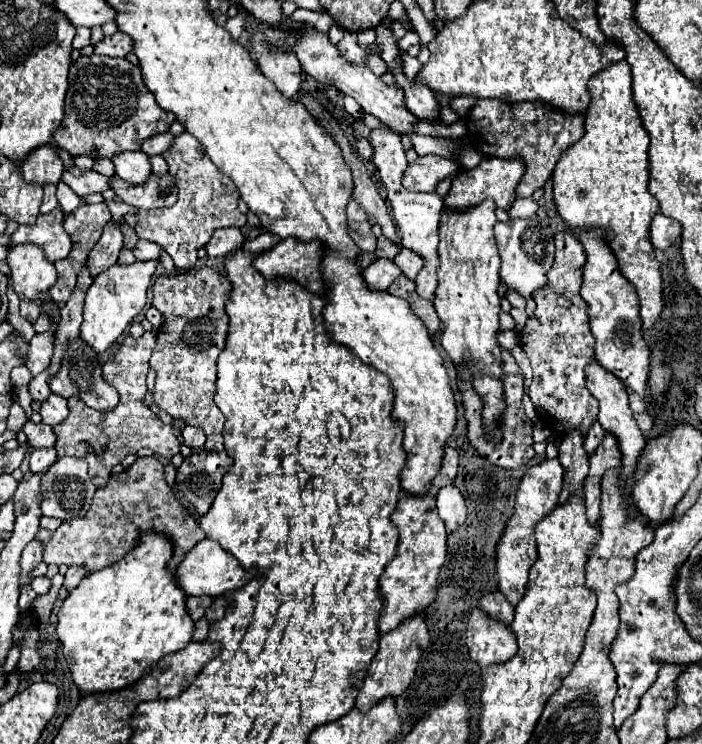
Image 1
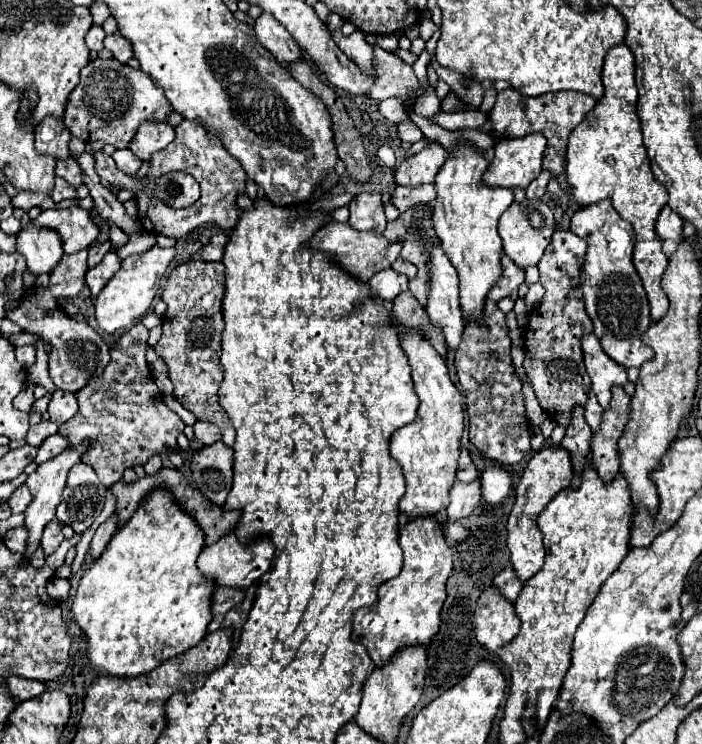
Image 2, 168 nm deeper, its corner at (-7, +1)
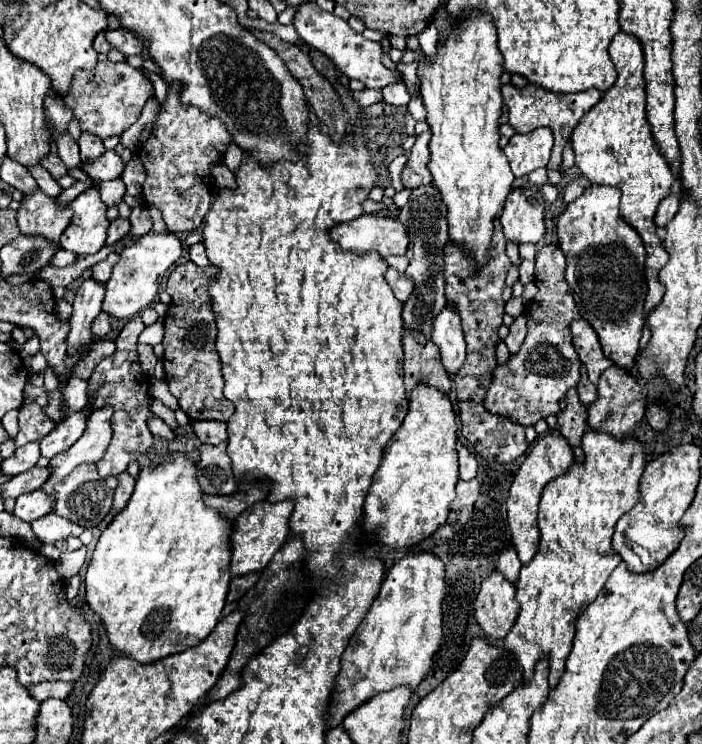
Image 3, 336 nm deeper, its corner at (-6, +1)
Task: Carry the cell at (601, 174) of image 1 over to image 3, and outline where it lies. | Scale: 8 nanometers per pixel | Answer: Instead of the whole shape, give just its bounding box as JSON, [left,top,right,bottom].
[571,31,675,311]

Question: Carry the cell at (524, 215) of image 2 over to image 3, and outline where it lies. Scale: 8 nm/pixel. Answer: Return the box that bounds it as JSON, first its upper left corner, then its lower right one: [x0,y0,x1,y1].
[499,187,545,243]

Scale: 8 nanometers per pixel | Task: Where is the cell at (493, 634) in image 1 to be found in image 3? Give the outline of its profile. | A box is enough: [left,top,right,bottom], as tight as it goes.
[475,571,519,641]

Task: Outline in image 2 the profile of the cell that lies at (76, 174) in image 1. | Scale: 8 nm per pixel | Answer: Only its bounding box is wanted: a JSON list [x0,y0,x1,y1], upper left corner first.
[56,157,84,187]

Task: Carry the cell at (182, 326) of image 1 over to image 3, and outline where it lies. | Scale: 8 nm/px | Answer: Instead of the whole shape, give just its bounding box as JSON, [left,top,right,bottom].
[165,261,233,421]

